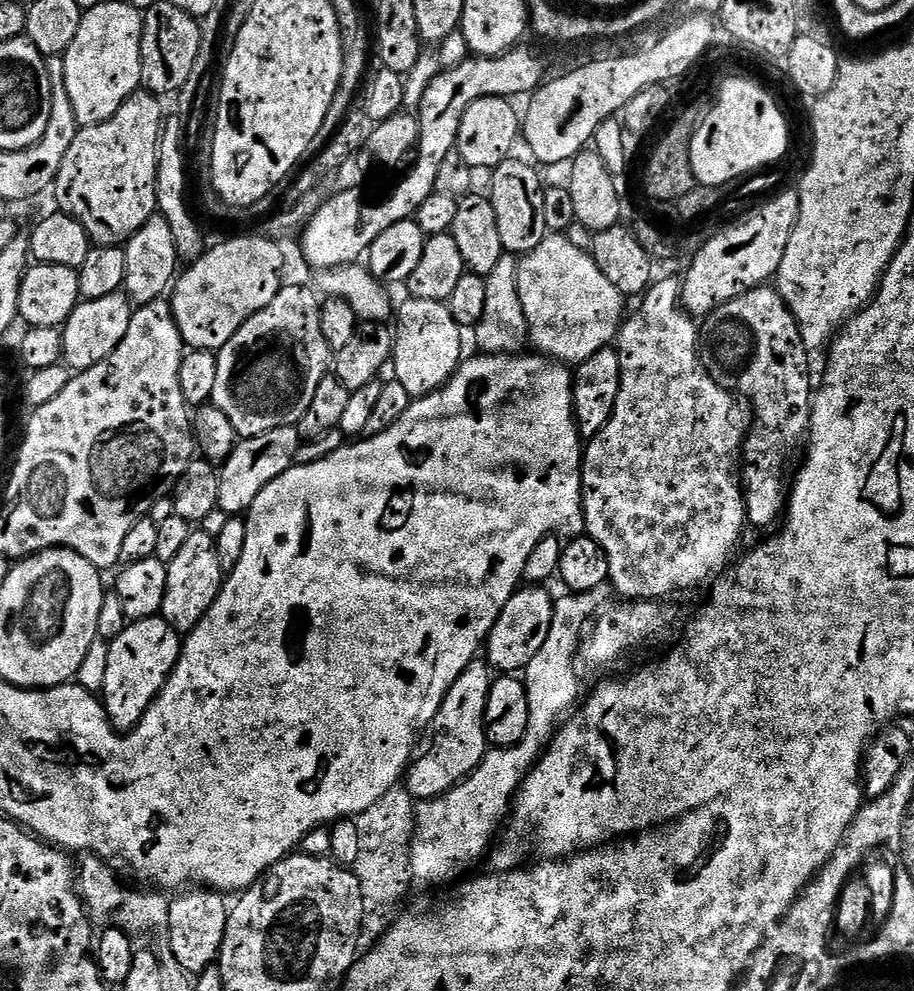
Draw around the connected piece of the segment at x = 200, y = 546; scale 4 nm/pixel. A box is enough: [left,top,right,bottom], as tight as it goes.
[160,530,226,634]

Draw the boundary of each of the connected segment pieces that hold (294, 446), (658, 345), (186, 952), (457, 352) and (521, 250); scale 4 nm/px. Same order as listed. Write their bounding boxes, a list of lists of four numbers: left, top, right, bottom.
[[218,426,301,514],[582,276,753,602],[169,886,230,974],[391,298,465,398],[490,159,550,254]]

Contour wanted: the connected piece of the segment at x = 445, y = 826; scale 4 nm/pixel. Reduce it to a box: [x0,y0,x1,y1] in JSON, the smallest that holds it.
[354,592,602,918]

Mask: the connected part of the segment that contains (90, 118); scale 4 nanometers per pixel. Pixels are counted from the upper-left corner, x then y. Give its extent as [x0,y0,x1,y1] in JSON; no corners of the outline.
[62,2,144,128]

